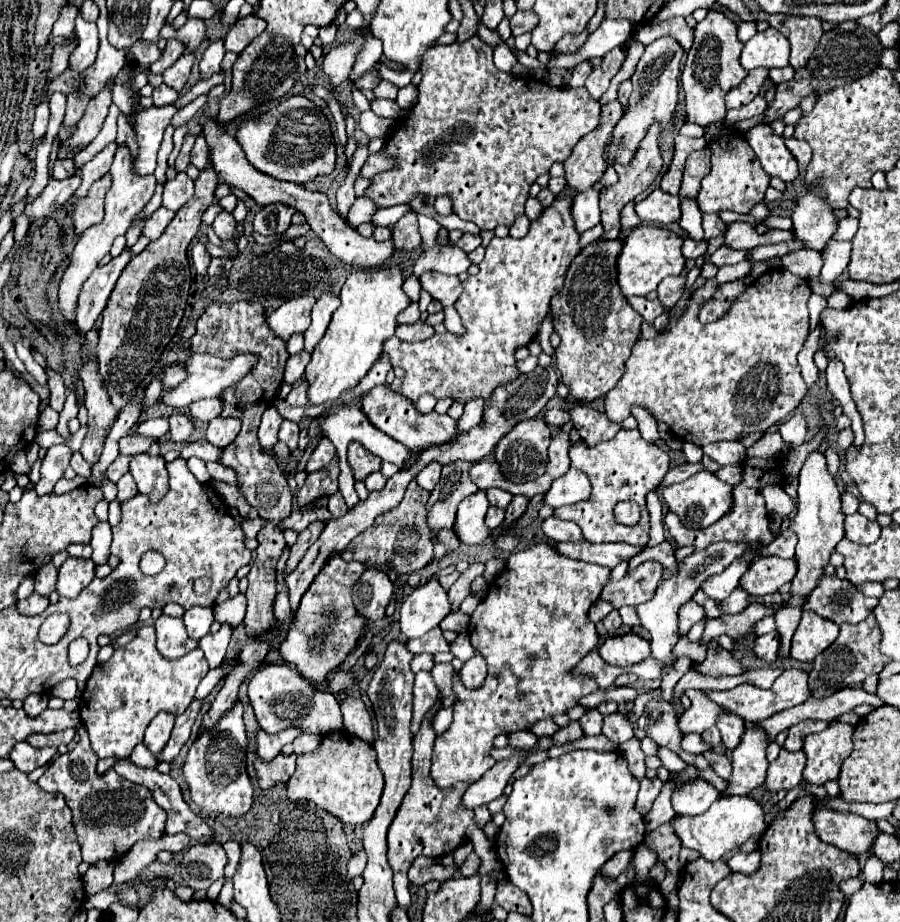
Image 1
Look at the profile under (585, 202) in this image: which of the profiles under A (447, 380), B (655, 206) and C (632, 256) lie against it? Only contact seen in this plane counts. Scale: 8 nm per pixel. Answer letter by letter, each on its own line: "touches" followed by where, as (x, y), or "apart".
A: touches (571, 209)
B: apart
C: apart

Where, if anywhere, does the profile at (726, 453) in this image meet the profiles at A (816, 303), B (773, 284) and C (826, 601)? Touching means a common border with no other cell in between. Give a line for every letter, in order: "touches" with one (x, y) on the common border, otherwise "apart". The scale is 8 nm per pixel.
A: apart
B: touches (721, 440)
C: apart

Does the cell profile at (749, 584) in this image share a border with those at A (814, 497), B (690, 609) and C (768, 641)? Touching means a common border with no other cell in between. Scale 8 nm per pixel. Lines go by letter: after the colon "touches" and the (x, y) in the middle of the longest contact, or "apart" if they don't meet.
A: touches (795, 570)
B: apart
C: apart

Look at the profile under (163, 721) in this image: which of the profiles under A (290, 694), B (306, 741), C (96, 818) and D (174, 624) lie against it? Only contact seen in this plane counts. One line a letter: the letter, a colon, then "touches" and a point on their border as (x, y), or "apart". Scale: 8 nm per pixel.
A: apart
B: apart
C: apart
D: apart

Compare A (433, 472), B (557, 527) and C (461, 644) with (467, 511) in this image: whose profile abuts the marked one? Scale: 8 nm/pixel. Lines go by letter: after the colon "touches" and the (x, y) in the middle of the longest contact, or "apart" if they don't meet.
A: apart
B: apart
C: apart

